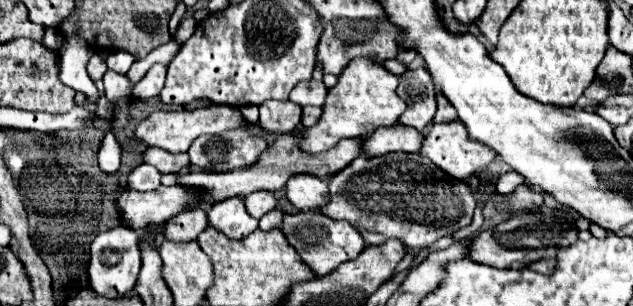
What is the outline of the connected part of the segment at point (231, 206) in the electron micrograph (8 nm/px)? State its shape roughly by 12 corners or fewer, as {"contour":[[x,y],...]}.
{"contour":[[242,198],[216,202],[208,210],[210,226],[232,240],[258,228]]}

